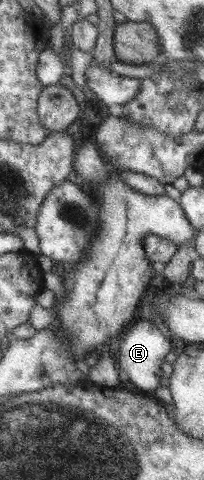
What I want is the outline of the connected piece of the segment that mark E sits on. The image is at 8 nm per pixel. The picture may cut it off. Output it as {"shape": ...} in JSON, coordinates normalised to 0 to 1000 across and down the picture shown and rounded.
{"shape":[[[681,669],[574,715],[574,740],[559,750],[574,765],[618,773],[632,794],[662,806],[711,821],[745,821],[755,810],[779,806],[779,788],[794,781],[784,760],[804,754],[799,744],[819,740],[828,727],[838,727],[828,710],[750,673]]]}

